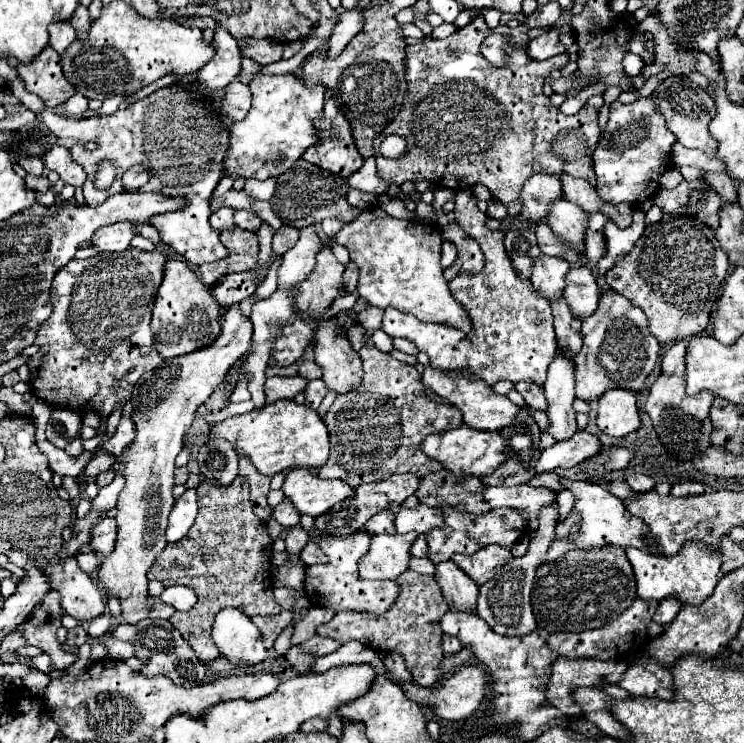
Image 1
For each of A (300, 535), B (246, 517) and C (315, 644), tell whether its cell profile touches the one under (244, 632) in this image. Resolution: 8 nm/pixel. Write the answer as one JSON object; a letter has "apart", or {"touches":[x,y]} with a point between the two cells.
{"A":"apart","B":{"touches":[214,620]},"C":"apart"}

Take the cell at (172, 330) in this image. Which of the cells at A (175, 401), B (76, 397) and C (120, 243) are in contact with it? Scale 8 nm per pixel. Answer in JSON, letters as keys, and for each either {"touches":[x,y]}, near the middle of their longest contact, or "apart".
{"A":{"touches":[202,346]},"B":{"touches":[155,299]},"C":"apart"}

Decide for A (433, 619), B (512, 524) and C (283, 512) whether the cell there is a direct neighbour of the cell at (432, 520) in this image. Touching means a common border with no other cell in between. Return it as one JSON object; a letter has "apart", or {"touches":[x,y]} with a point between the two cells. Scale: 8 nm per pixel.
{"A":"apart","B":{"touches":[442,522]},"C":"apart"}

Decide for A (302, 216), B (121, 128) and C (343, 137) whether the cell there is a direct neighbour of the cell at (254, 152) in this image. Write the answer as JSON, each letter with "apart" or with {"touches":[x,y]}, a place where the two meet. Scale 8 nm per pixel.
{"A":{"touches":[288,168]},"B":{"touches":[227,151]},"C":{"touches":[313,128]}}

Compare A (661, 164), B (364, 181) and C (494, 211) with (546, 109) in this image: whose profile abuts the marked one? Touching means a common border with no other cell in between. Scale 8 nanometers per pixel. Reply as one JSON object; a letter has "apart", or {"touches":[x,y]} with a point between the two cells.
{"A":{"touches":[592,159]},"B":{"touches":[377,171]},"C":{"touches":[501,204]}}

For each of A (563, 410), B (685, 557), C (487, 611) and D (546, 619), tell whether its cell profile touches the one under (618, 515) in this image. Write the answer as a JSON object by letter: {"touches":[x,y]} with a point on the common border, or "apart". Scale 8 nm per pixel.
{"A":"apart","B":{"touches":[642,549]},"C":{"touches":[547,550]},"D":{"touches":[584,548]}}

